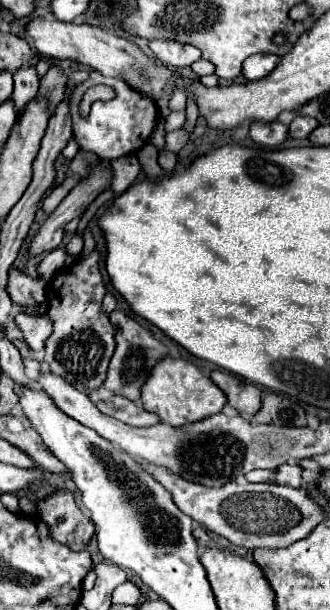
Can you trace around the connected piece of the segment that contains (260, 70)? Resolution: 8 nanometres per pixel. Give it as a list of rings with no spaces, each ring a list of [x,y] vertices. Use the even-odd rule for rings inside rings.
[[[253,55],[251,59],[245,59],[243,75],[249,81],[259,81],[267,77],[279,65],[279,61],[281,61],[279,55]]]

